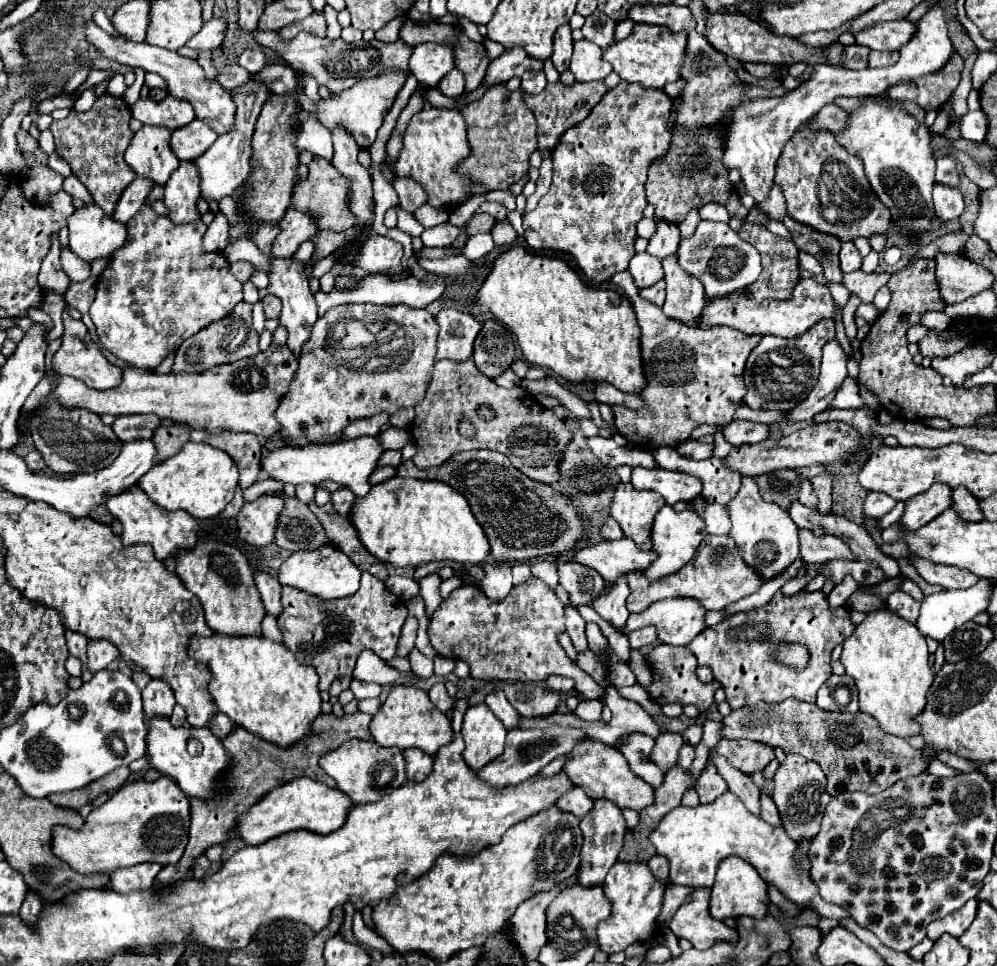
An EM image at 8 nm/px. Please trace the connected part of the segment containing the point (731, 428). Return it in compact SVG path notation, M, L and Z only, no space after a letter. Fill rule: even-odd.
M732 420L728 426L722 428L722 436L732 446L762 442L768 438L768 432L770 432L770 426L760 422L750 422L750 420Z

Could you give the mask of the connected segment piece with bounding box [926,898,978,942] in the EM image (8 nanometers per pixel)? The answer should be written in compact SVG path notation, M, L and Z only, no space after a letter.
M976 898L968 900L960 910L956 910L956 912L952 912L952 914L937 921L932 921L926 927L927 936L934 942L944 933L959 938L972 924L972 920L976 916L976 908L978 908L978 900Z

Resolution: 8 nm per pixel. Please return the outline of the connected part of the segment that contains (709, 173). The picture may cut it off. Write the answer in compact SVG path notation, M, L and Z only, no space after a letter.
M722 122L712 124L708 128L696 128L694 132L686 132L684 128L678 128L678 126L672 128L672 140L670 140L670 148L668 148L666 156L662 156L660 160L654 160L648 168L646 198L648 198L648 204L652 204L656 208L656 212L654 212L656 218L666 220L670 224L680 224L690 208L698 208L698 206L708 204L708 202L718 202L718 204L726 206L730 216L734 216L738 220L746 218L748 210L742 206L736 188L730 184L730 180L728 180L730 170L722 162L722 158L724 158L724 138L726 138L724 132L726 132L726 124L722 124Z

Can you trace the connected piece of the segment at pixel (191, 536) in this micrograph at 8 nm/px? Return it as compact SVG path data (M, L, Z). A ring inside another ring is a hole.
M134 484L132 488L120 494L106 496L104 506L114 518L120 520L122 542L124 544L150 544L158 560L174 556L178 548L192 548L198 540L198 520L192 520L188 512L166 512L164 508L154 504L150 496L138 484Z

